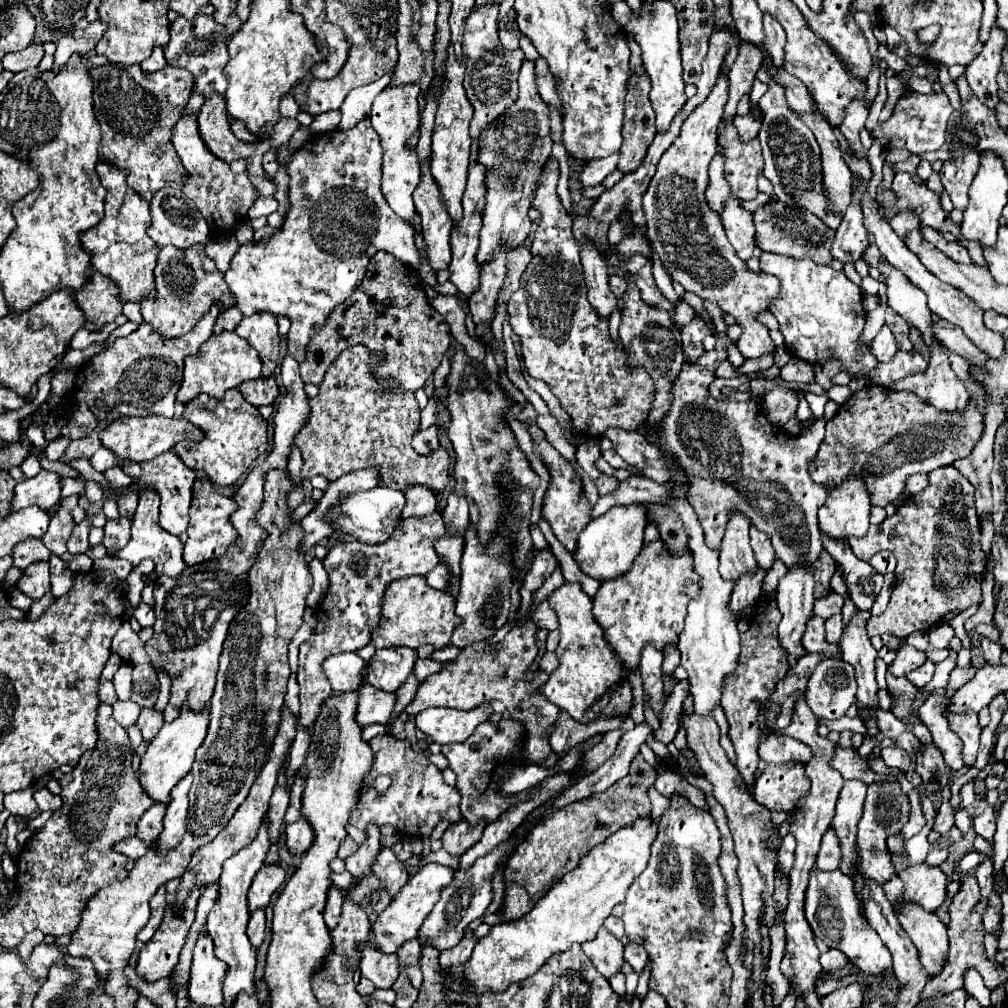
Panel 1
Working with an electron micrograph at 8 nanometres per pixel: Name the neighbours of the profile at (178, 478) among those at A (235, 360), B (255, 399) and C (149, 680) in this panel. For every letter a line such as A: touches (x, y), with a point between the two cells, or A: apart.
A: apart
B: apart
C: apart

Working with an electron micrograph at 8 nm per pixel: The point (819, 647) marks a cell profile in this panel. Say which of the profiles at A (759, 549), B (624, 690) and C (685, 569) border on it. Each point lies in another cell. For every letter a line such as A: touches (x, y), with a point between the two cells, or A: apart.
A: apart
B: apart
C: apart

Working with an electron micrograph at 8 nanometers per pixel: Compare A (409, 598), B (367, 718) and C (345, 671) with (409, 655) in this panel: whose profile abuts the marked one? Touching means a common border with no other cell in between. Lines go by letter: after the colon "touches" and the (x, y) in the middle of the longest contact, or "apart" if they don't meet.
A: touches (397, 646)
B: touches (378, 688)
C: touches (365, 672)

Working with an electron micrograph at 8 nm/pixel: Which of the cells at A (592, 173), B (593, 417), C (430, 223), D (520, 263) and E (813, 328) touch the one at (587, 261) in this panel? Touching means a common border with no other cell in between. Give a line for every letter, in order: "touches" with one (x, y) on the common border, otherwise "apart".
A: apart
B: touches (585, 285)
C: apart
D: apart
E: apart

